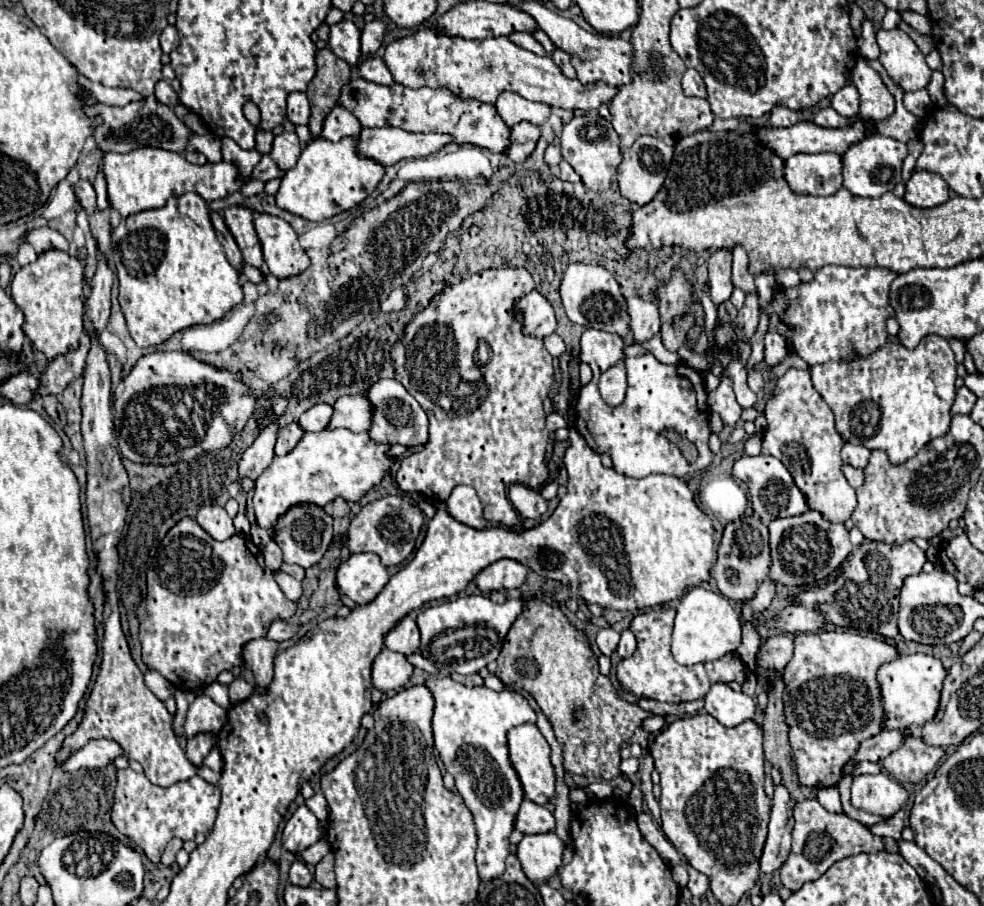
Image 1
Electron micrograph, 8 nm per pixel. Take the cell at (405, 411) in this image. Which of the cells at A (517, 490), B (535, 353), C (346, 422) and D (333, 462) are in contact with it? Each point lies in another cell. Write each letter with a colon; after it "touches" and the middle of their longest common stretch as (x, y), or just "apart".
A: apart
B: touches (419, 405)
C: touches (373, 409)
D: touches (377, 441)

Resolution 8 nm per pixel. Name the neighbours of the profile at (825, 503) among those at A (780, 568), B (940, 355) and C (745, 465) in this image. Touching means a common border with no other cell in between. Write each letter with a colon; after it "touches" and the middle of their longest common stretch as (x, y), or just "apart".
A: touches (825, 517)
B: touches (827, 405)
C: touches (791, 475)

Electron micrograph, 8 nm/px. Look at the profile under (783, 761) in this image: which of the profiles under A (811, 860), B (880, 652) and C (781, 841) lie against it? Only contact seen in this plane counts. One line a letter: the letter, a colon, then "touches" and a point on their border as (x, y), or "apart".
A: touches (806, 799)
B: touches (789, 741)
C: touches (789, 792)

